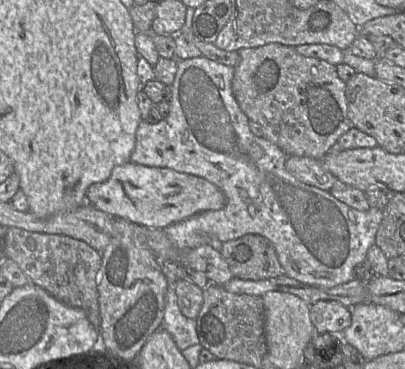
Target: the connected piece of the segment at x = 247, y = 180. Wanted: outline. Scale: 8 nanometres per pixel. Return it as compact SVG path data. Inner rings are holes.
M204 56L178 60L177 72L174 81L170 86L171 98L169 101L170 111L168 115L156 124L148 123L146 120L142 120L139 123L136 131L135 148L130 158L131 162L149 167L170 168L177 172L204 178L217 186L226 198L226 204L222 209L196 213L189 218L173 223L162 230L164 230L171 242L181 250L196 248L204 244L220 245L223 242L238 239L247 234L259 234L267 238L273 244L278 260L284 269L285 275L288 277L296 279L304 284L324 288L331 288L353 280L355 266L366 260L368 249L375 243L376 233L383 219L383 209L370 207L367 211L356 210L336 199L329 191L304 184L290 174L285 168L285 162L288 156L266 138L262 136L257 137L251 132L249 128L250 120L241 110L232 92L234 68L235 67L217 63Z

